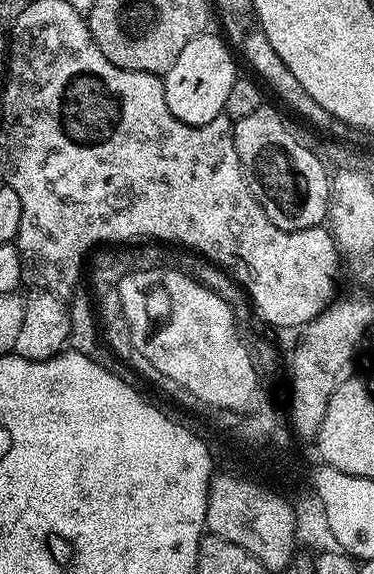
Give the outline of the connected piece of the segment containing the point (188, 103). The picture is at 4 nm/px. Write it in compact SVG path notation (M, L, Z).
M212 34L194 37L194 41L187 43L182 53L178 53L178 61L174 61L162 76L166 105L170 105L170 113L186 125L206 125L214 121L214 117L223 115L226 97L238 77L236 63L232 60L232 47L220 35L221 40Z

